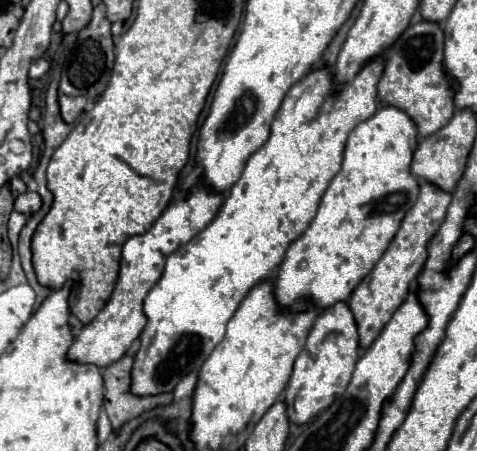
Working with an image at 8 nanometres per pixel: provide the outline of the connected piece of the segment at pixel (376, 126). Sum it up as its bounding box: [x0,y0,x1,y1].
[274,106,420,310]

